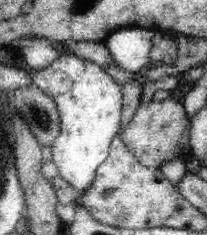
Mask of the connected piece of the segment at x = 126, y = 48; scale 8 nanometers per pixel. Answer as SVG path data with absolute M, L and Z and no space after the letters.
M130 27L113 33L104 44L112 53L117 66L137 73L150 62L150 51L157 34L157 31Z

